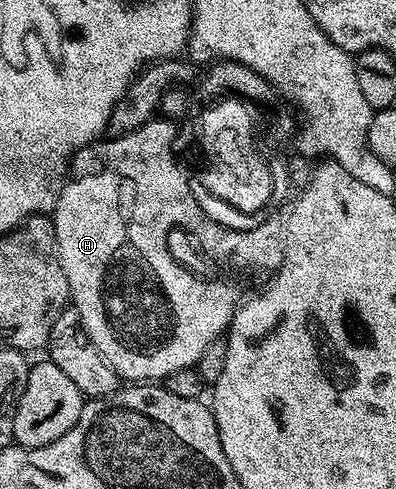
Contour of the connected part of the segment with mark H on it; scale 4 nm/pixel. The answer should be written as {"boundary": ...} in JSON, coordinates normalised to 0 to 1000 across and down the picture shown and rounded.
{"boundary":[[[386,241],[354,258],[351,264],[290,276],[285,282],[275,282],[278,286],[250,284],[235,294],[220,294],[199,311],[189,311],[182,329],[187,368],[169,366],[159,374],[154,389],[146,391],[146,411],[131,436],[136,497],[146,503],[146,534],[162,552],[162,569],[172,569],[182,630],[197,636],[194,652],[212,667],[212,675],[222,683],[225,695],[242,708],[242,716],[268,736],[268,744],[283,748],[288,763],[318,781],[409,781],[417,779],[424,765],[434,765],[434,757],[492,751],[505,724],[515,724],[523,708],[538,695],[553,693],[581,667],[586,632],[593,622],[578,585],[558,581],[551,573],[508,573],[513,566],[503,558],[447,540],[419,501],[419,481],[429,470],[462,466],[490,485],[500,505],[533,534],[540,530],[545,538],[563,540],[571,548],[682,548],[679,552],[692,552],[717,528],[717,458],[710,448],[699,450],[697,444],[674,440],[657,454],[657,462],[646,462],[636,470],[586,470],[556,462],[556,454],[535,454],[535,446],[525,446],[525,438],[515,438],[515,429],[505,429],[495,405],[485,405],[475,360],[460,354],[457,339],[439,329],[439,284],[449,278],[449,270],[439,262],[447,262],[442,247]]]}

